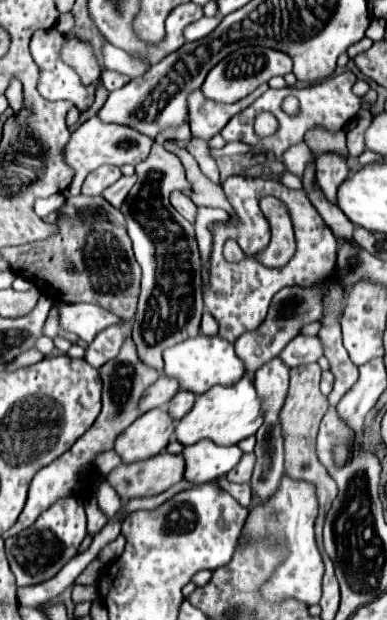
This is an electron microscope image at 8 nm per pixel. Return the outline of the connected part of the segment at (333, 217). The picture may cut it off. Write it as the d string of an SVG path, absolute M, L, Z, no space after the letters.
M311 161L305 167L305 173L303 173L301 181L303 181L303 191L307 193L311 205L317 209L317 213L321 215L321 219L325 221L325 225L333 231L333 235L337 239L345 239L345 241L353 243L355 225L345 217L345 213L339 207L335 207L333 203L329 203L329 199L317 187L317 183L315 183L315 161Z

